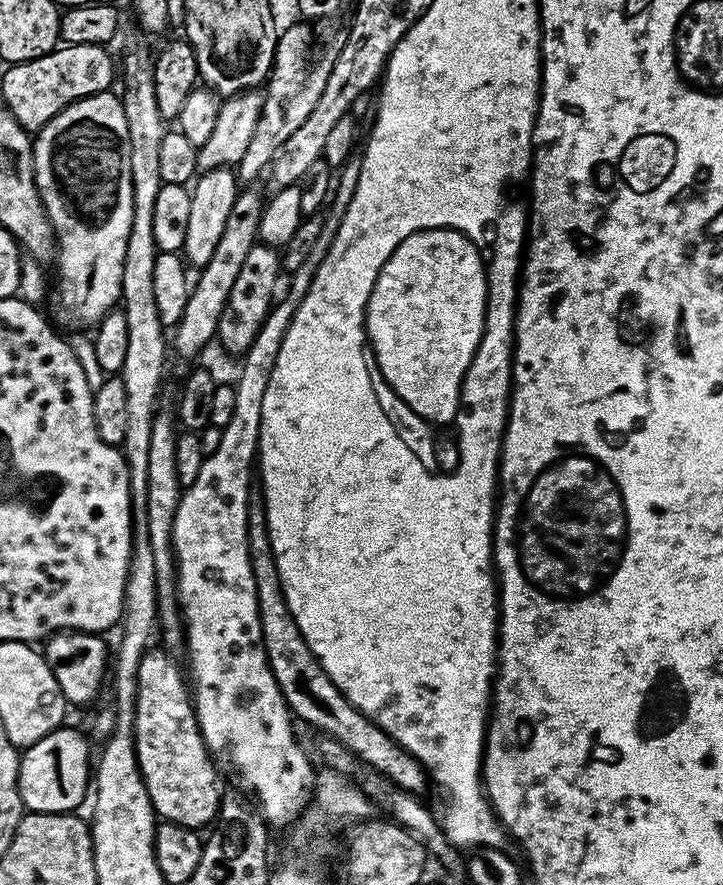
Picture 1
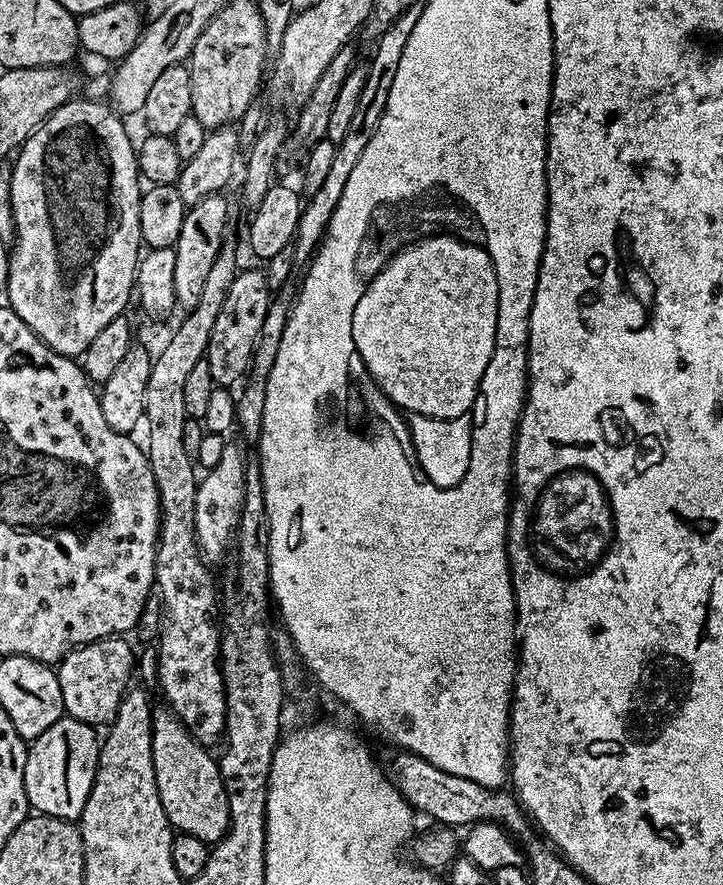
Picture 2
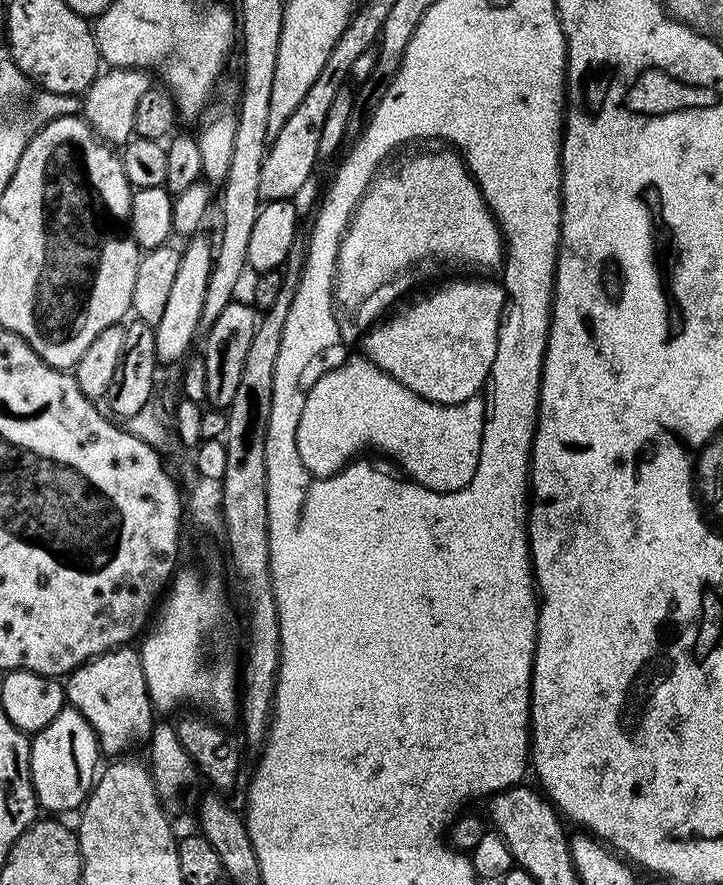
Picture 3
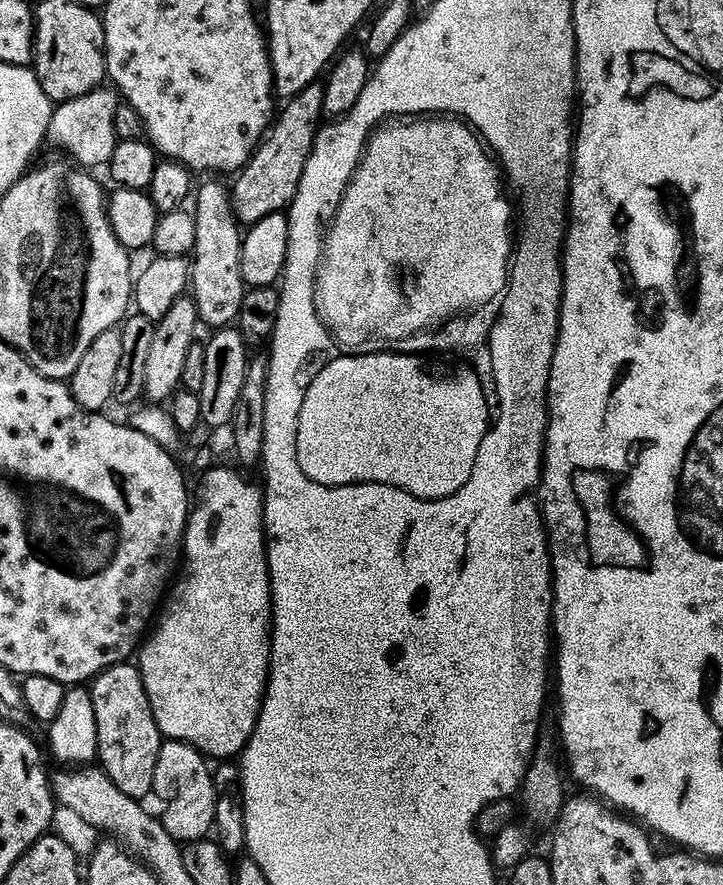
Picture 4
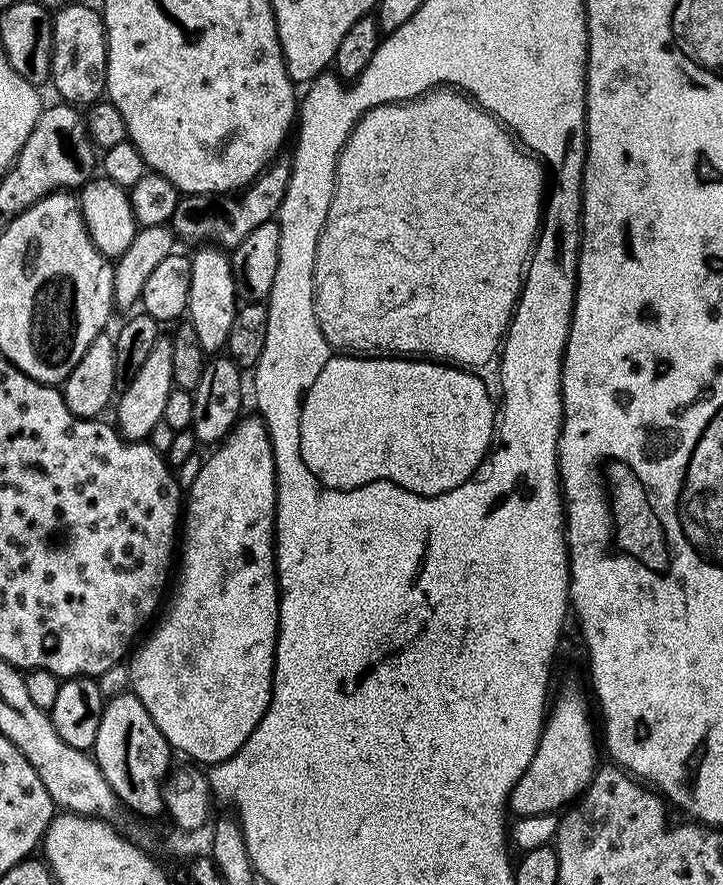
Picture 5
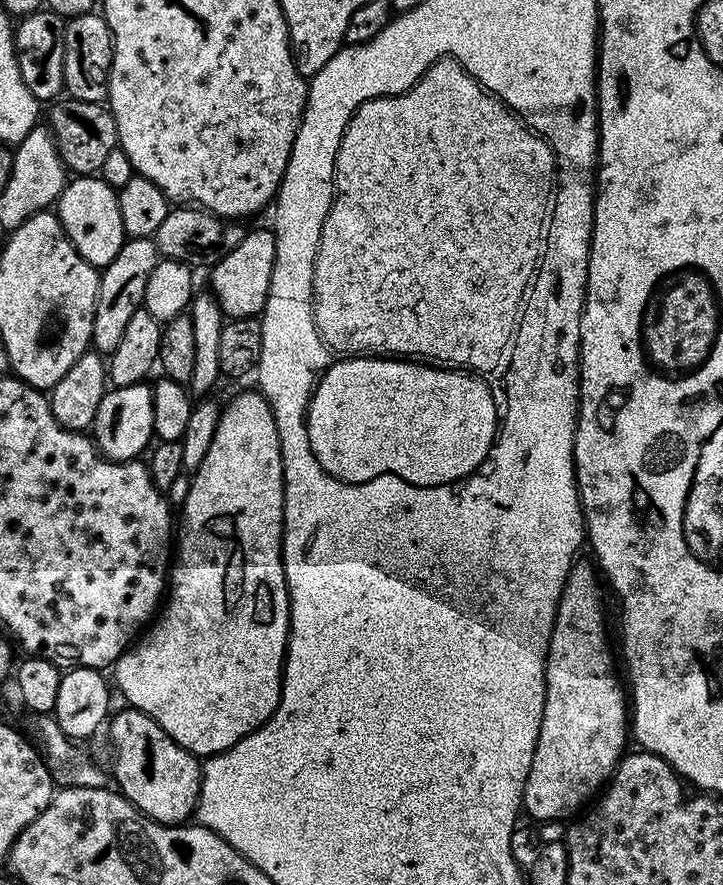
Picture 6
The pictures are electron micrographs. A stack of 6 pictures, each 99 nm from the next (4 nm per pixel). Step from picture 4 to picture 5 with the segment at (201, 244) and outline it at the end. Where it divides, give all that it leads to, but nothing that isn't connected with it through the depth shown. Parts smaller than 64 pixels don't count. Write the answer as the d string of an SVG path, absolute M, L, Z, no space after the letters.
M200 246L191 253L190 298L188 299L187 323L194 326L198 342L202 342L205 354L220 354L228 347L230 326L238 307L238 293L232 261L227 251L216 246Z

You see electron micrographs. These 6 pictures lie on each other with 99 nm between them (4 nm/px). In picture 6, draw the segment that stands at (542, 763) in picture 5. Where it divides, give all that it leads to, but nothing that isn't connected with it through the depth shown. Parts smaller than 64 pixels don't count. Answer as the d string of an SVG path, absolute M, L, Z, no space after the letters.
M573 563L556 604L556 621L548 647L548 667L544 669L546 702L542 730L538 734L534 762L530 762L530 774L524 787L523 811L529 812L537 822L563 821L575 808L583 809L612 779L620 757L625 755L624 743L630 740L630 704L621 677L619 680L612 673L612 652L608 649L608 620L604 617L605 589L597 569L591 563L580 563Z

